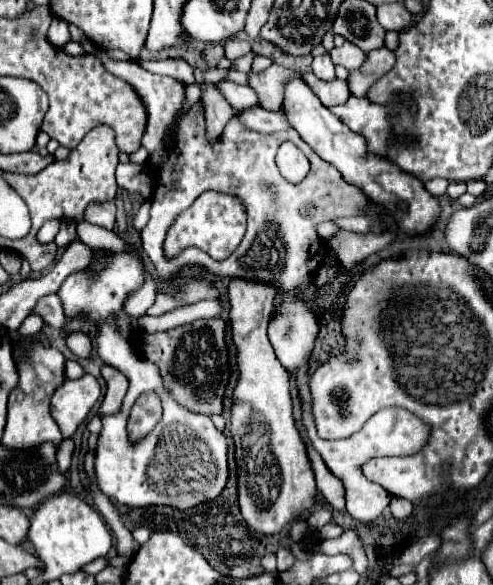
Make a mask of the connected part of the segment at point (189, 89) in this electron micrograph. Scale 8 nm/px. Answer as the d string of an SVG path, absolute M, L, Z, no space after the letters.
M188 84L185 86L184 108L180 112L180 116L188 110L188 108L201 98L201 88L197 84Z

